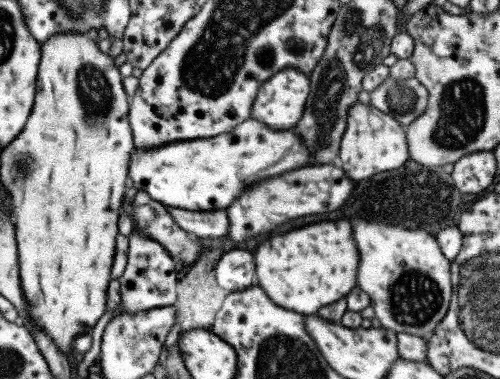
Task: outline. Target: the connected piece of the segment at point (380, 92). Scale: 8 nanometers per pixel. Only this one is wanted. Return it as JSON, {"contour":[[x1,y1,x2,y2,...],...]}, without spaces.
{"contour":[[389,75,387,80,381,83,380,87,370,92,370,94,370,104,372,104,372,107,392,116,404,127,410,125,417,117,420,117,428,107,428,90,414,76,410,79,394,79]]}

